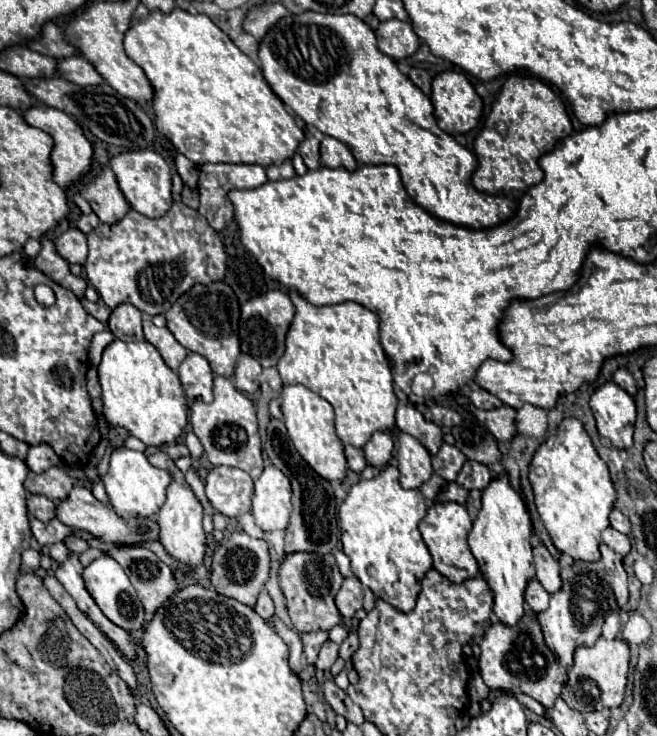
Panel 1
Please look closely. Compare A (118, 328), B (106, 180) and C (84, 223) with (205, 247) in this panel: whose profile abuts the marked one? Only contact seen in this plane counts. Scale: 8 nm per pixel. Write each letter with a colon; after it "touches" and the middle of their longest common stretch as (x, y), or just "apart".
A: touches (136, 307)
B: touches (118, 221)
C: touches (93, 229)

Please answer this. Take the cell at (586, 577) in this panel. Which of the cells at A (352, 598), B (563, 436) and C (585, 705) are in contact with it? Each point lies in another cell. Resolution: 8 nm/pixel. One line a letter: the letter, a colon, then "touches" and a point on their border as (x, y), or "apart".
A: apart
B: touches (592, 561)
C: touches (582, 646)

